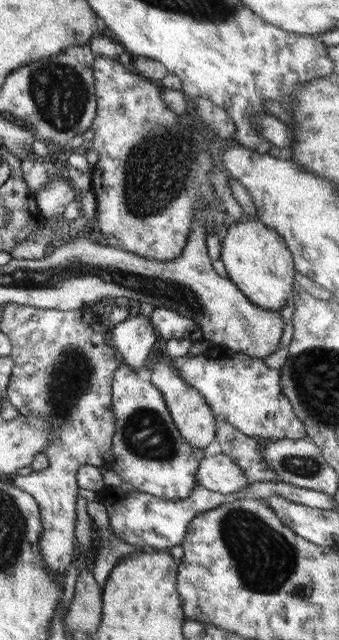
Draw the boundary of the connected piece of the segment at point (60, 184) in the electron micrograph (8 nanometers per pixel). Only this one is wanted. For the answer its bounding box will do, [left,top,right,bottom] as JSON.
[35,175,75,219]

